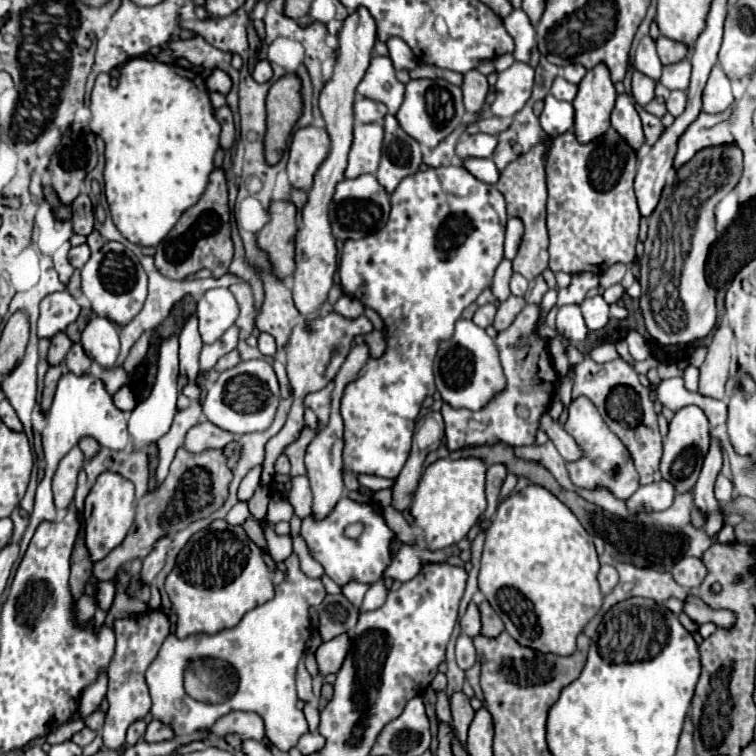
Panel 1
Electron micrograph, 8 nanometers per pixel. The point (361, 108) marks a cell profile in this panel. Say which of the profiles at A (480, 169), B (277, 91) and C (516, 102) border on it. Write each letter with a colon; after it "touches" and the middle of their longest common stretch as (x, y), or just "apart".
A: apart
B: apart
C: apart

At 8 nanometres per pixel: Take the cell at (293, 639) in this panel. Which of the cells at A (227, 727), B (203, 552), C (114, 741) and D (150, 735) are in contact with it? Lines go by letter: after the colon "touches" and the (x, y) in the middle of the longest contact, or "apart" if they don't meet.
A: touches (240, 711)
B: touches (228, 627)
C: touches (146, 671)
D: touches (165, 724)

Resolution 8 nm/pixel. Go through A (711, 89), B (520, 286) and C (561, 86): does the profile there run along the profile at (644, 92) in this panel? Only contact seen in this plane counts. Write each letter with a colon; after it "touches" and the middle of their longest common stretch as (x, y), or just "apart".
A: apart
B: apart
C: apart

